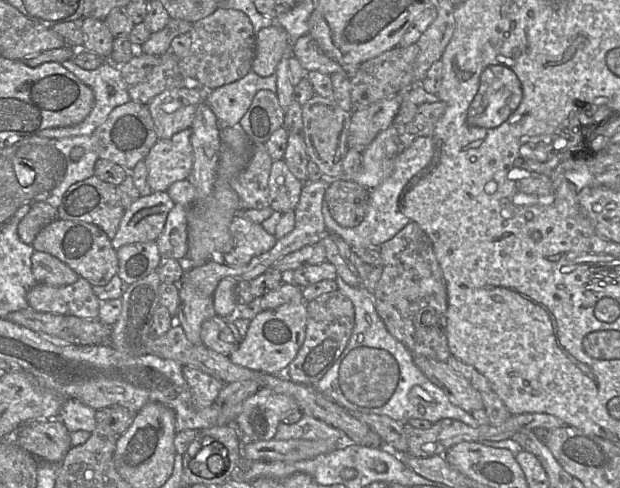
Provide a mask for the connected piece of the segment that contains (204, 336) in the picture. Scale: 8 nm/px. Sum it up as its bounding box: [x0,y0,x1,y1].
[200,314,243,357]

